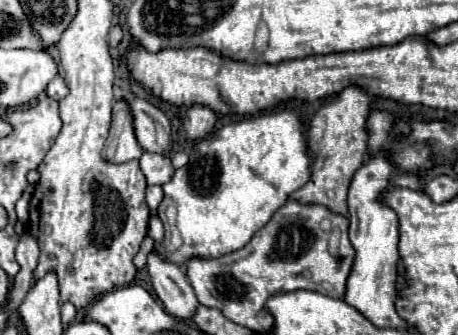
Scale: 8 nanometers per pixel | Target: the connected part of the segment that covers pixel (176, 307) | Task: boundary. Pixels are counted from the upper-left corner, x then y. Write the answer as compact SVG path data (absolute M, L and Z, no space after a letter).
M155 253L147 261L149 277L157 297L163 301L165 311L177 319L193 319L193 313L199 309L199 301L185 277L185 271L179 265L167 263Z

